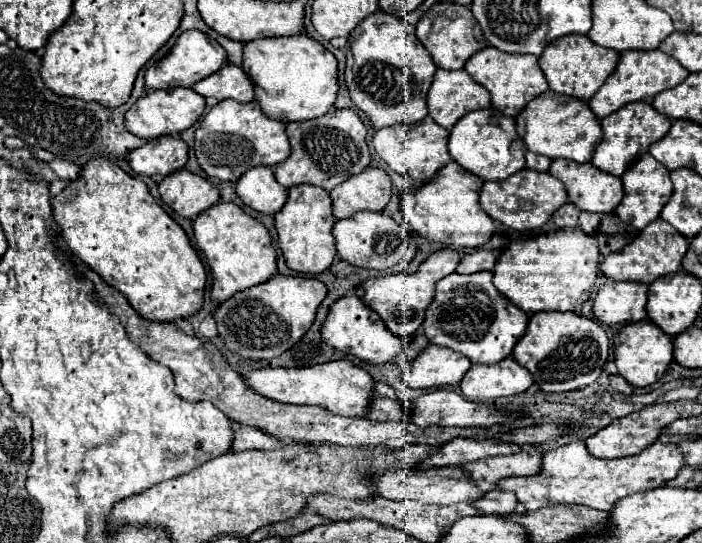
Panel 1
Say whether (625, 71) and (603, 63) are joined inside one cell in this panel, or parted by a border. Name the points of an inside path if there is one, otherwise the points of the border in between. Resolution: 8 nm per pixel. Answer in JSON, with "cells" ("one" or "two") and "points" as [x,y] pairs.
{"cells":"two","points":[[587,102],[596,94],[600,86],[608,79],[608,76],[614,72],[619,62],[620,53]]}

